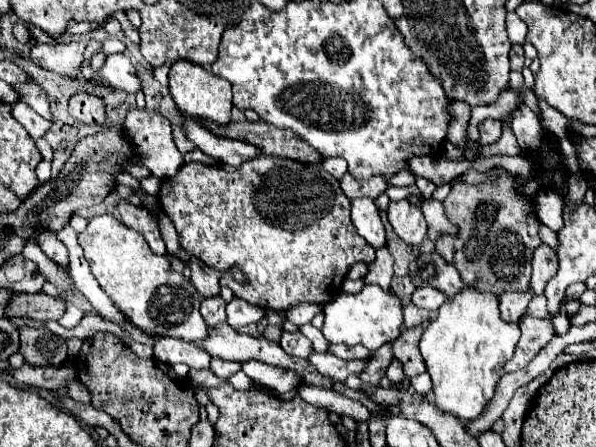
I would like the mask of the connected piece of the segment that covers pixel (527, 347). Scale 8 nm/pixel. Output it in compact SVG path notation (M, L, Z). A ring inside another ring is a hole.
M531 315L523 317L521 339L515 347L513 357L503 365L505 373L513 373L517 369L527 367L527 363L555 337L551 319L535 319Z

